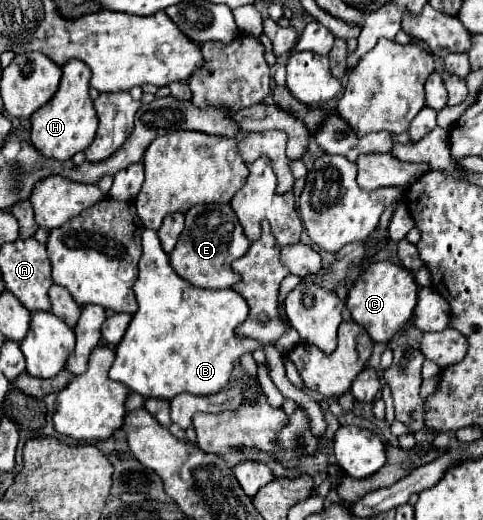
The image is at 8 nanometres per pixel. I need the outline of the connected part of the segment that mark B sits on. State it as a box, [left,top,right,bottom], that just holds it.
[110,230,260,400]

